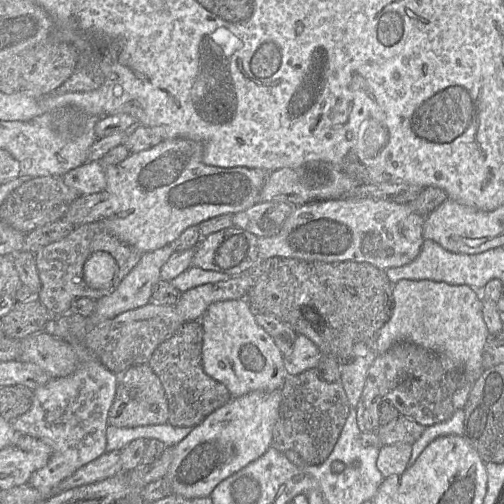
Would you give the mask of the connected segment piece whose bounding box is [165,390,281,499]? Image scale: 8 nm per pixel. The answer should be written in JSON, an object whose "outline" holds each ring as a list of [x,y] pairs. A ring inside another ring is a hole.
{"outline":[[[281,390],[254,391],[240,397],[232,397],[225,405],[192,428],[189,434],[173,447],[173,458],[165,475],[171,493],[189,499],[209,497],[221,481],[263,455],[272,443],[280,402]]]}

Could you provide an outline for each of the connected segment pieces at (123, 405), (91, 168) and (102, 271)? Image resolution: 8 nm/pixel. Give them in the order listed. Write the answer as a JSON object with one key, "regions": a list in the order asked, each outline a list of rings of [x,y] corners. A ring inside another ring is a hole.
{"regions":[[[[148,364],[133,365],[117,375],[115,396],[108,411],[107,425],[118,428],[165,424],[168,420],[167,399],[159,378]]],[[[87,161],[64,174],[62,180],[80,195],[98,193],[106,188],[105,167],[100,161]]],[[[96,251],[84,264],[83,278],[88,287],[103,289],[110,286],[116,272],[114,258],[108,252]]]]}

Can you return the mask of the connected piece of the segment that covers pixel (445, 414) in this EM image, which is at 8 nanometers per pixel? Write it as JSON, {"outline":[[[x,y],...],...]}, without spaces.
{"outline":[[[410,342],[396,343],[386,352],[377,354],[367,371],[365,385],[355,409],[357,425],[361,432],[376,432],[380,426],[379,406],[382,402],[388,402],[401,415],[425,427],[444,422],[456,410],[452,397],[455,391],[462,385],[462,377],[463,370],[458,363]]]}

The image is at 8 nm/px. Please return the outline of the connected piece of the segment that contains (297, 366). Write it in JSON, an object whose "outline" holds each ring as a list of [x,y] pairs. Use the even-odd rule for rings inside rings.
{"outline":[[[297,334],[292,349],[284,356],[286,374],[297,375],[307,369],[314,369],[322,354],[317,346],[302,334]]]}

